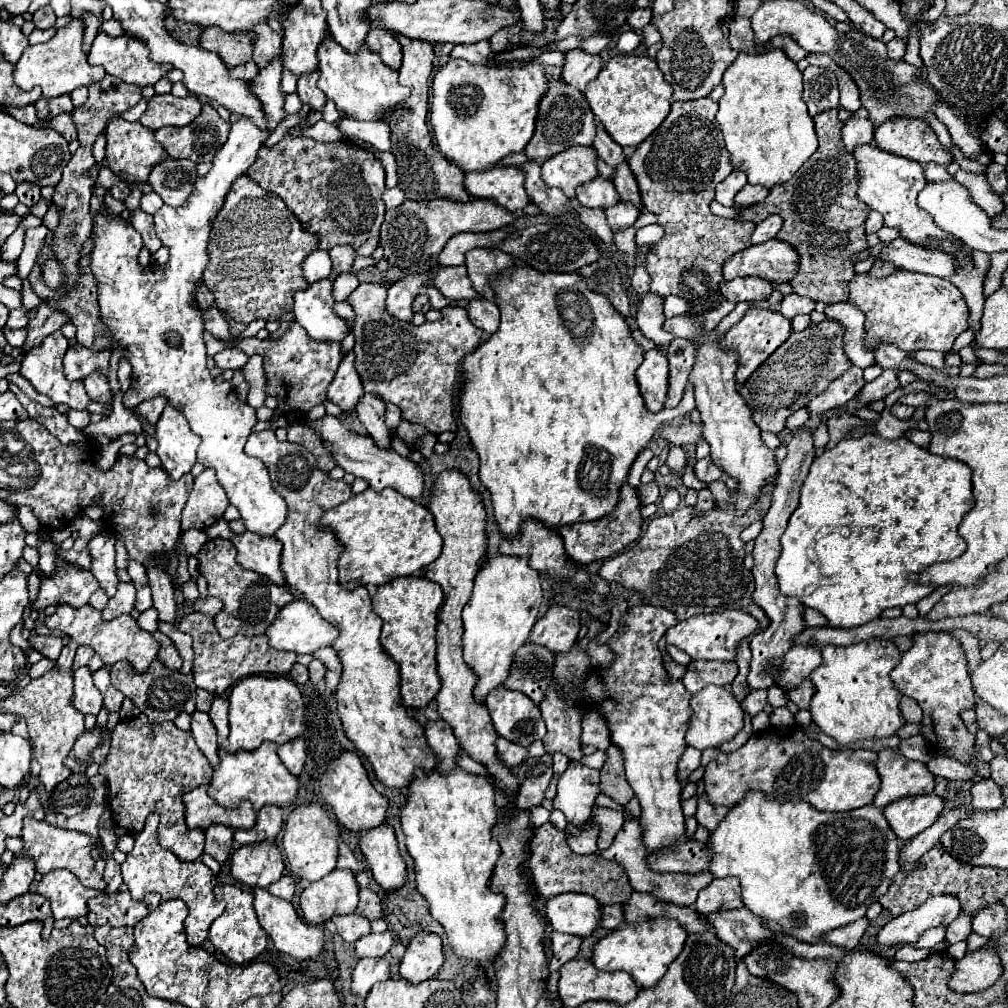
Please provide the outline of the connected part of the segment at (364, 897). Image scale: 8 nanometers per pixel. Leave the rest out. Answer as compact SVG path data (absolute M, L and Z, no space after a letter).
M359 889L359 903L357 903L355 913L365 917L365 919L369 919L369 921L383 917L383 909L381 909L379 897L371 889Z

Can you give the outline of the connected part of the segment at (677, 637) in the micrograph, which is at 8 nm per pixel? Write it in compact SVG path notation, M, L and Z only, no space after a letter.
M723 611L711 615L695 615L687 621L677 623L667 631L667 643L683 649L691 659L719 659L719 661L735 661L737 647L743 639L749 639L759 629L759 623L743 613L743 611Z

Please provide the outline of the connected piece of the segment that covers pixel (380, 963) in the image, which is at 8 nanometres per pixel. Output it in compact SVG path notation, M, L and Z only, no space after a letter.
M365 957L359 959L359 963L353 969L353 985L351 991L359 997L365 997L371 987L379 981L387 981L389 979L389 961L387 957Z

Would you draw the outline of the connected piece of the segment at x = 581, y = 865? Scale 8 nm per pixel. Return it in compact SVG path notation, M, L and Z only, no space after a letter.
M545 823L539 829L535 829L531 841L531 855L533 857L529 859L529 869L537 891L545 899L555 897L559 893L575 891L575 893L587 893L595 897L599 905L615 905L615 903L625 903L633 891L627 881L627 873L623 865L619 865L617 861L607 861L599 855L575 854L568 846L565 834L555 829L551 823Z

